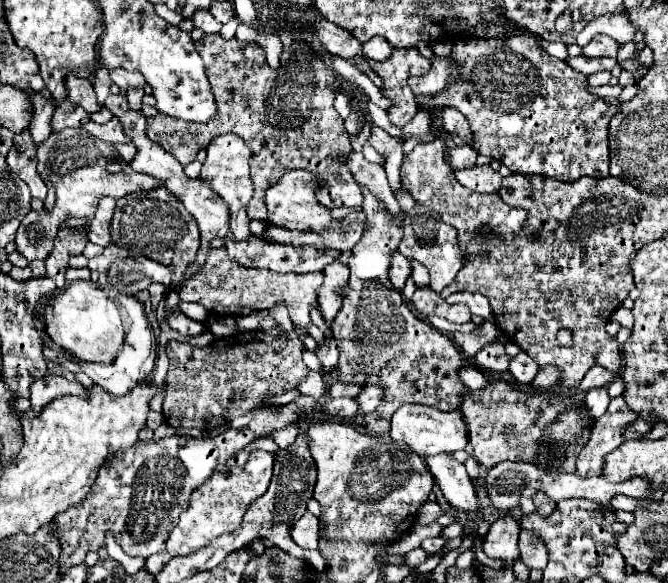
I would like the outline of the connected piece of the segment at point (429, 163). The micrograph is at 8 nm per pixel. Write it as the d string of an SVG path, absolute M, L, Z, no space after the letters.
M439 138L433 140L433 142L417 144L413 148L413 152L409 152L403 158L401 184L411 192L411 196L415 198L417 204L433 208L435 212L441 214L443 222L447 222L453 228L457 228L463 256L467 254L467 242L473 238L475 228L489 226L499 238L511 242L515 238L515 234L519 234L519 228L521 228L521 224L527 218L523 210L507 206L499 198L499 194L495 194L495 192L493 194L479 194L479 192L473 192L473 190L461 186L457 182L457 178L455 178L455 172L443 160L443 144L441 144Z

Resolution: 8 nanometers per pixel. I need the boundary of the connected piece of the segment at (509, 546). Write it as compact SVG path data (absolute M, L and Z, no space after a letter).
M505 514L495 520L483 542L485 554L491 558L499 558L505 564L513 564L513 560L519 558L519 530L521 526L511 514Z

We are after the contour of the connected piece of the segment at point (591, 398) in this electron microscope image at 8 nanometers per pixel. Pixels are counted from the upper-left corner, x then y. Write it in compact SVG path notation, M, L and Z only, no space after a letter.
M595 388L595 390L589 390L587 396L585 396L585 402L587 402L587 406L589 406L591 418L597 420L597 418L607 410L607 404L609 404L607 388Z

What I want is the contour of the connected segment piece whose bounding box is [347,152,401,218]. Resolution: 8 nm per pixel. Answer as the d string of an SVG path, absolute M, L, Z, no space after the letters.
M351 152L349 158L347 158L347 164L349 164L349 170L353 172L355 180L359 184L365 184L375 196L377 200L381 200L383 204L387 204L387 210L399 218L401 214L401 208L389 188L389 182L387 182L387 176L385 176L385 170L379 166L379 164L371 164L363 158L363 154L359 152Z

